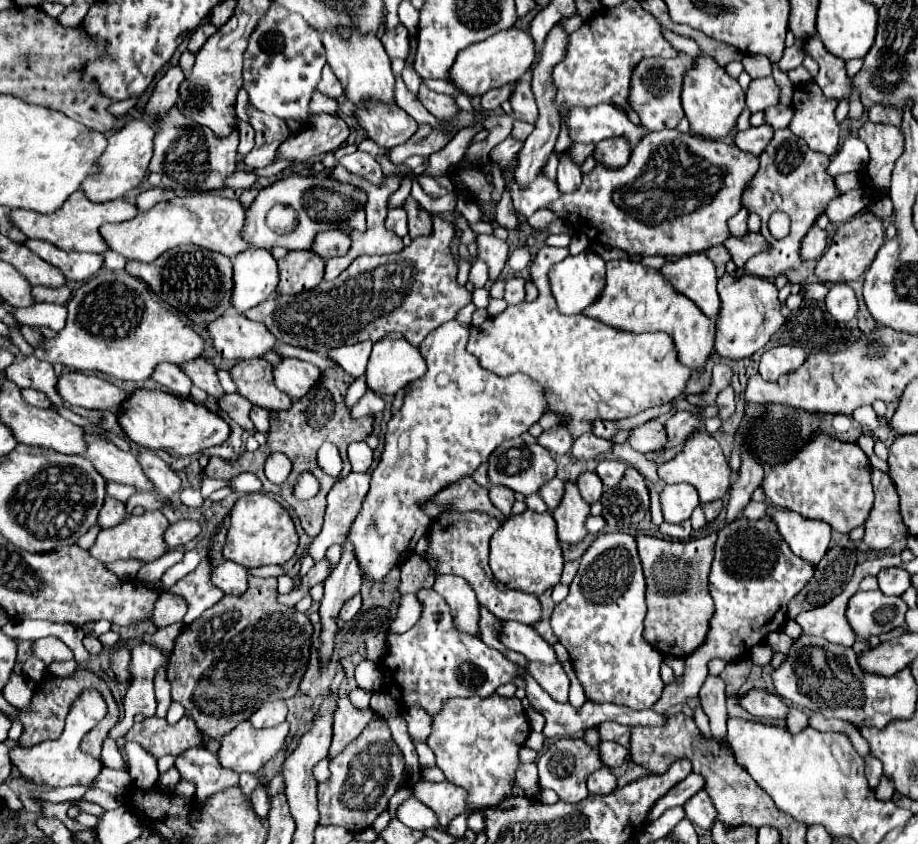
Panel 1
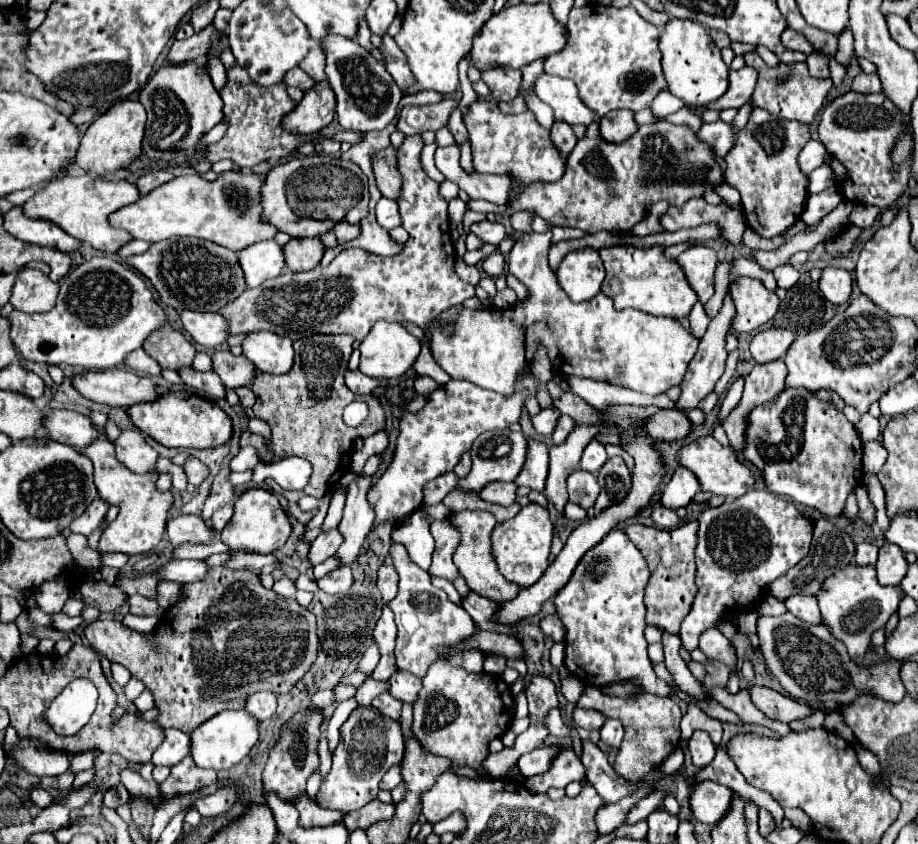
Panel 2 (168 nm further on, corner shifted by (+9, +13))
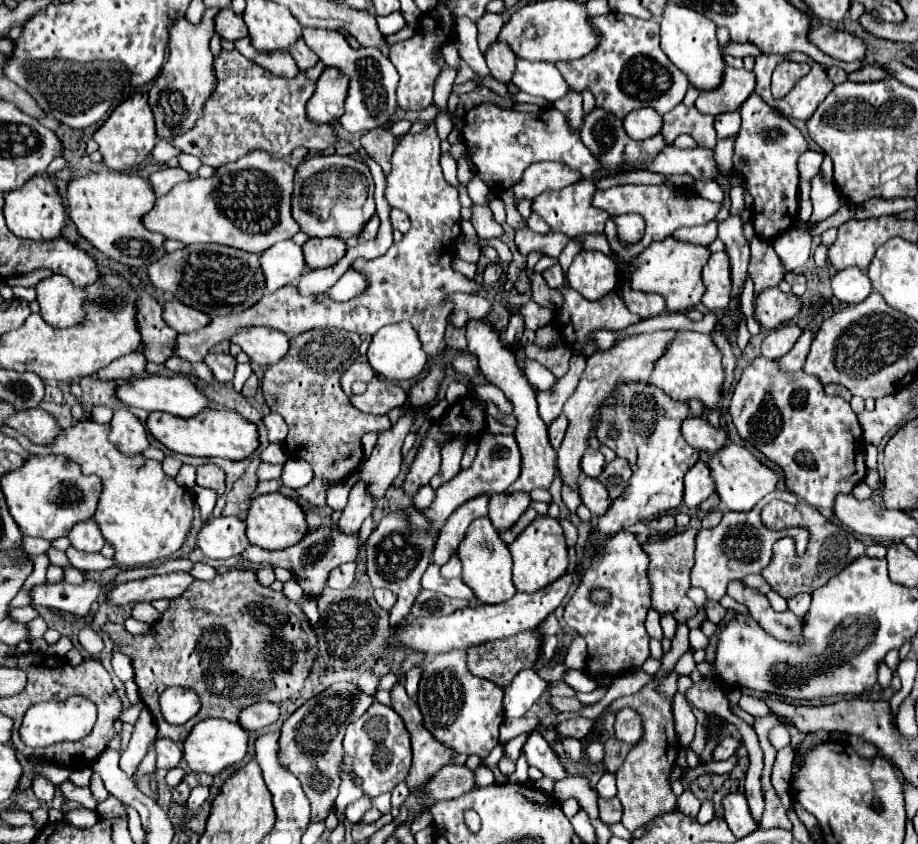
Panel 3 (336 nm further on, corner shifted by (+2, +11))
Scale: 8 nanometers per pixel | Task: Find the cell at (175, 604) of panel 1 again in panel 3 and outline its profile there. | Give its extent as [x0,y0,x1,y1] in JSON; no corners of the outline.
[133,603,161,625]

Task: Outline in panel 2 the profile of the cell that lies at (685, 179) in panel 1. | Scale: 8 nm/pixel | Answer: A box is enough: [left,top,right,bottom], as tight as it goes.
[504,121,720,235]

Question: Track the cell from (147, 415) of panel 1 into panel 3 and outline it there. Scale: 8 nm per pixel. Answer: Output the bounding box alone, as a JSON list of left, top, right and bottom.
[147,407,259,461]

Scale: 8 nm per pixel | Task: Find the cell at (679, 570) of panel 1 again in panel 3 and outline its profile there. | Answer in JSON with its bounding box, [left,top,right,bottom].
[643,527,697,623]

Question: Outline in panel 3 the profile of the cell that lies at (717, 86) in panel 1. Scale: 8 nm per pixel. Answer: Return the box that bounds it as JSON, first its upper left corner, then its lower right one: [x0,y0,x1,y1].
[661,5,725,91]

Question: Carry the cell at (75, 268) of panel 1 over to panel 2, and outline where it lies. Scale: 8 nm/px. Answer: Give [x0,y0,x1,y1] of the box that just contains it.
[4,207,80,253]

